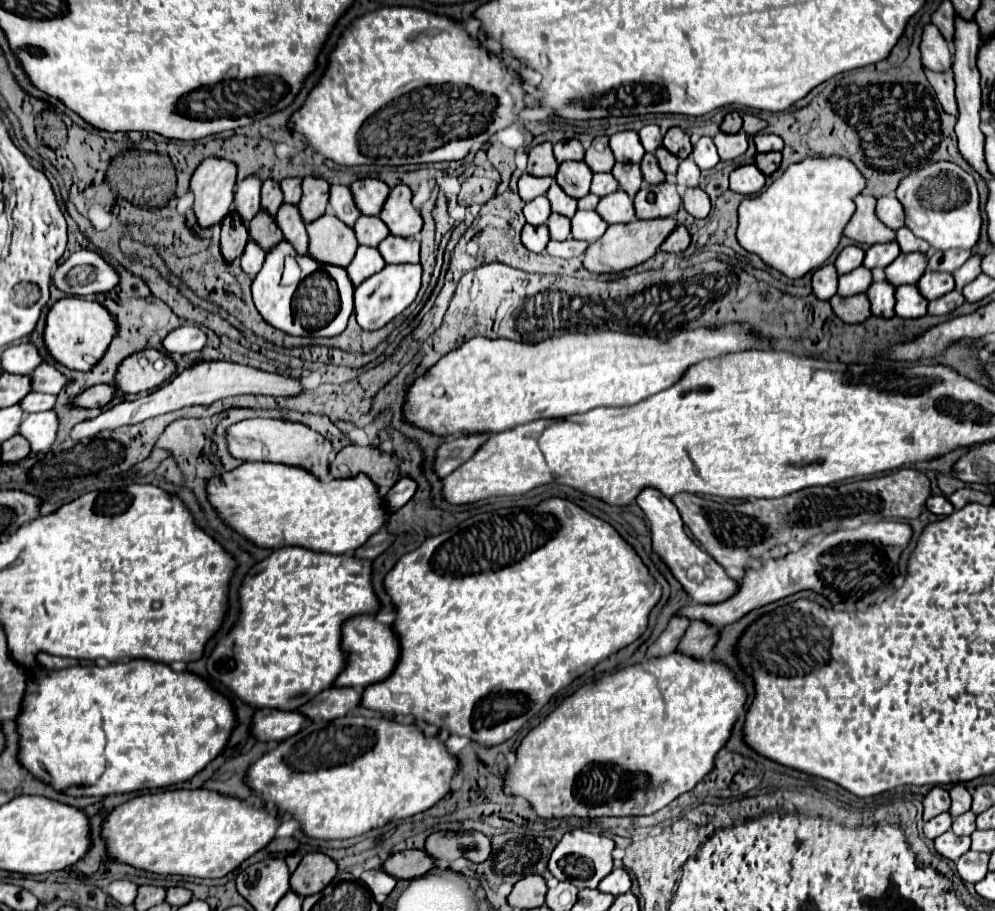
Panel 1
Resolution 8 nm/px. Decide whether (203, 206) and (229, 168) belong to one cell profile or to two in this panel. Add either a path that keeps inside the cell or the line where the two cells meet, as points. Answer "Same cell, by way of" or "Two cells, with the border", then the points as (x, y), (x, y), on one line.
Same cell, by way of (217, 187)

